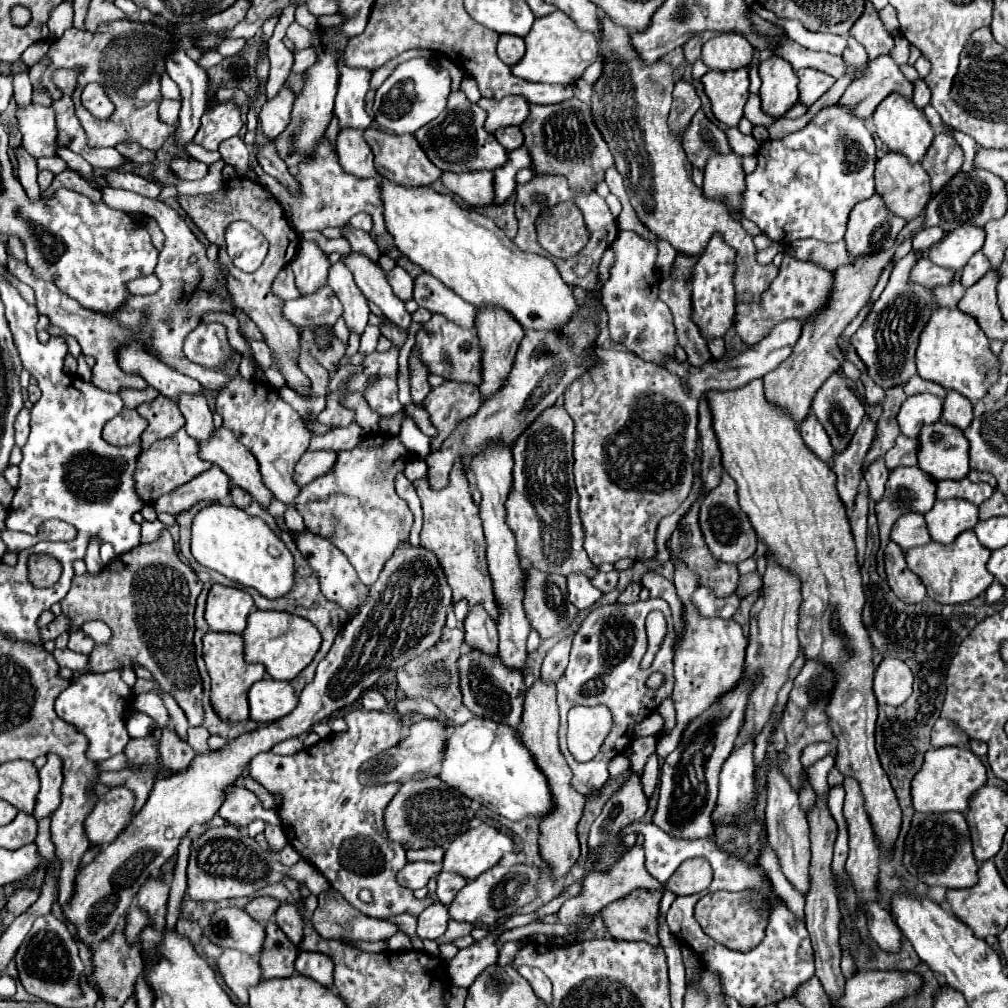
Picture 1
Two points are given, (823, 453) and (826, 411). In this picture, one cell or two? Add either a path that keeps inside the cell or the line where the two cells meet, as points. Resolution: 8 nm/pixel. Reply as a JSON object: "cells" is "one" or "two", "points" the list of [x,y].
{"cells":"two","points":[[812,412],[817,416],[823,429],[827,432],[834,449],[834,456]]}

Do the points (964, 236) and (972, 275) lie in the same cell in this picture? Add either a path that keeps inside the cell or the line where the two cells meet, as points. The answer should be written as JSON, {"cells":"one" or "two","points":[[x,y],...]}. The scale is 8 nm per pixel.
{"cells":"two","points":[[959,276],[960,274],[962,274],[965,265],[967,265],[968,263],[968,260],[975,253],[977,253],[977,251],[982,250]]}

